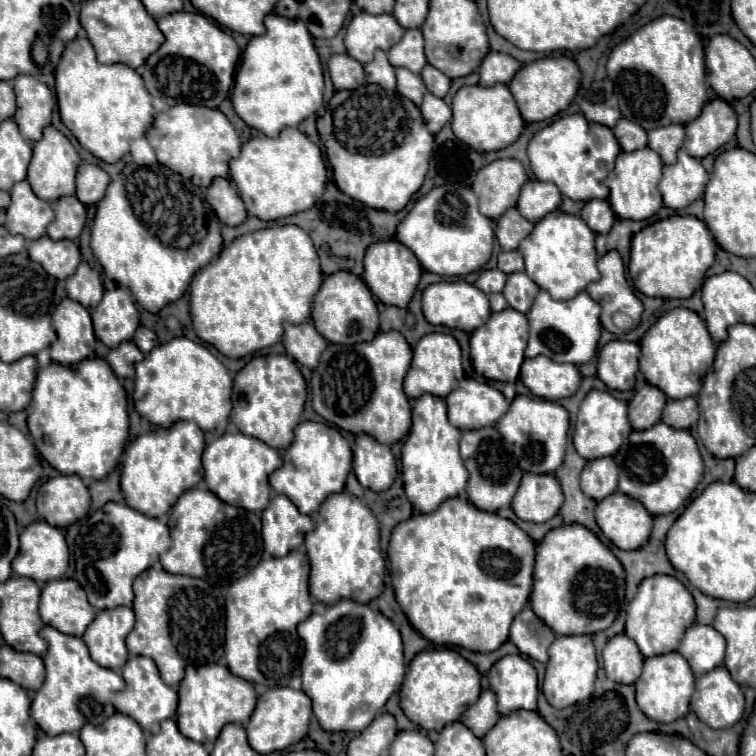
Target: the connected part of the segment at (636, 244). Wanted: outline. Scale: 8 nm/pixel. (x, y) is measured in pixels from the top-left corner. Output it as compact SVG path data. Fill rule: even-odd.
M672 215L646 225L632 237L630 277L634 287L650 297L686 299L702 287L706 271L714 263L716 241L710 229L692 215Z

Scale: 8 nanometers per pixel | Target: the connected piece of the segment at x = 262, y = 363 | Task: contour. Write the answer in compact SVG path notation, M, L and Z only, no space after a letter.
M260 355L246 363L234 377L230 421L254 439L264 441L274 449L286 449L294 441L294 427L300 423L308 397L306 381L288 355Z

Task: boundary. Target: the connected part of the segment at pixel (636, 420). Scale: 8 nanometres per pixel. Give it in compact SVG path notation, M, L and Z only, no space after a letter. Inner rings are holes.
M644 385L636 391L634 399L628 403L628 419L632 429L650 429L650 425L656 425L662 417L664 405L666 395L658 387Z

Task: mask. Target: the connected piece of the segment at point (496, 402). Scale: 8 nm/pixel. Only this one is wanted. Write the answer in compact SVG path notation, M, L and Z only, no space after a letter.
M462 379L454 391L446 397L450 423L462 431L480 429L482 425L494 425L508 409L506 397L476 379Z

